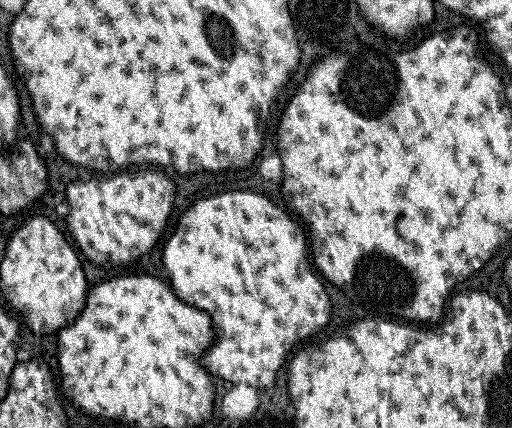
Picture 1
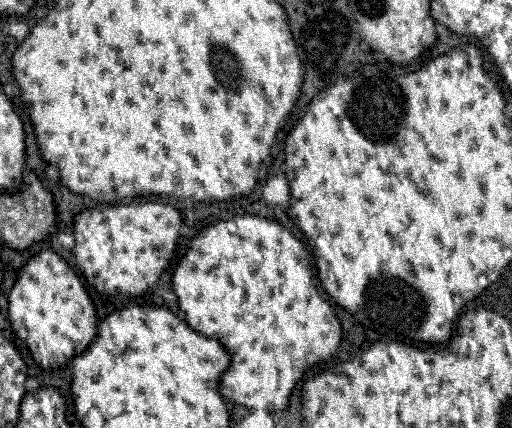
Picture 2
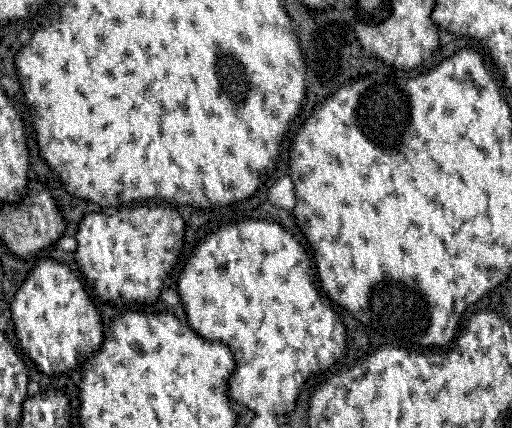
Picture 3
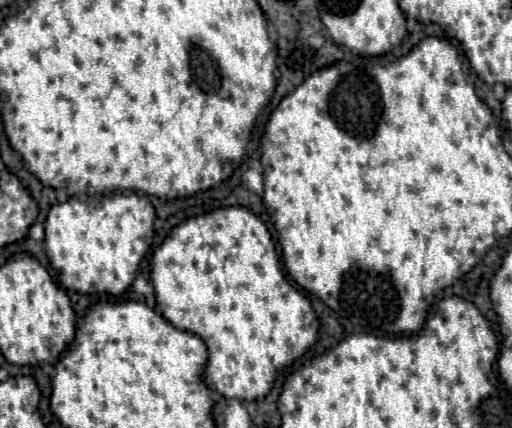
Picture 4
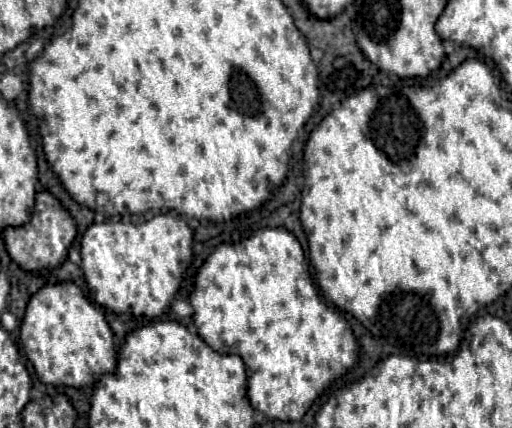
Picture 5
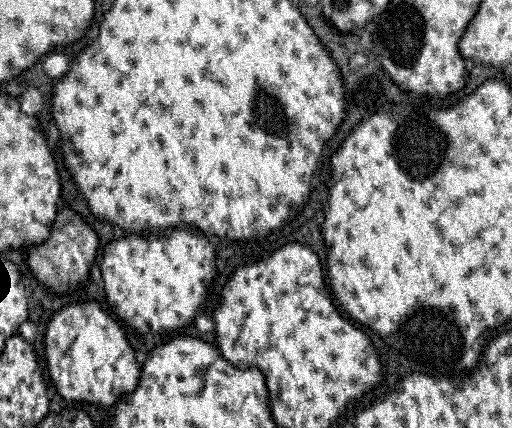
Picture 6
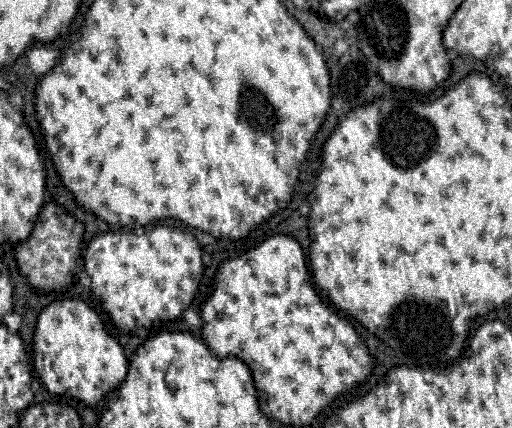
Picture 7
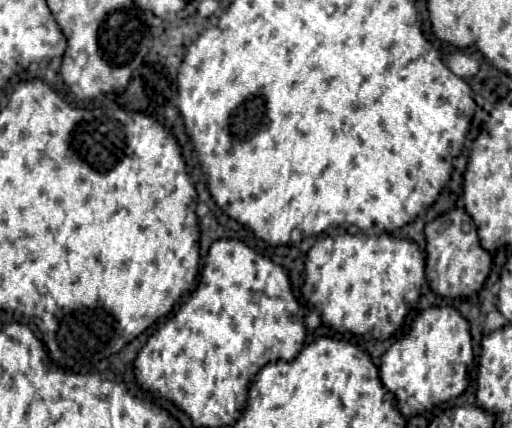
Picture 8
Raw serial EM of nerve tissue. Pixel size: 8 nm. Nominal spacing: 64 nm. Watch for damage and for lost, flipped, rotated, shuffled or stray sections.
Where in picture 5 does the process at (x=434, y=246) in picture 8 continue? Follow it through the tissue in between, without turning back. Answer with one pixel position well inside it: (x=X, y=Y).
(x=43, y=243)

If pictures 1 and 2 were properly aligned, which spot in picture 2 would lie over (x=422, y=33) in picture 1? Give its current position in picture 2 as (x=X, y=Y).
(x=421, y=50)

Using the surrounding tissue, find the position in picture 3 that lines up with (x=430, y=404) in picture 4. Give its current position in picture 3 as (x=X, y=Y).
(x=463, y=422)

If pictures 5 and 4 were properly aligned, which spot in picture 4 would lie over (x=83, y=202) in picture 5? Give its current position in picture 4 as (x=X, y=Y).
(x=49, y=186)

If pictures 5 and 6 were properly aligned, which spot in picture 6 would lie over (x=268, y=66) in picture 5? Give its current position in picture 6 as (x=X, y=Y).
(x=287, y=78)

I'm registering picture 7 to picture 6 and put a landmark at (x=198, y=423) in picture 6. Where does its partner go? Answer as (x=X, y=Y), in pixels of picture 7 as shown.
(x=181, y=411)

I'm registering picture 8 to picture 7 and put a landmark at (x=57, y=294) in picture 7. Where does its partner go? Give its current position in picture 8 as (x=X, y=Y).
(x=454, y=294)

